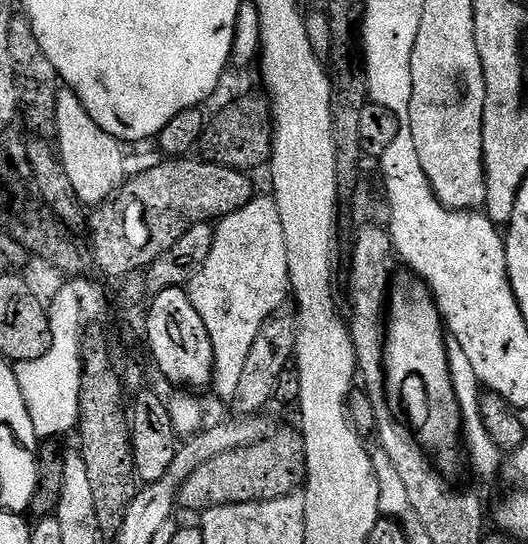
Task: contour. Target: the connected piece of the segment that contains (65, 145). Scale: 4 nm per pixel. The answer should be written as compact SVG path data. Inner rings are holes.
M66 89L60 90L55 97L54 138L59 139L59 159L65 165L65 173L69 173L69 181L73 184L80 204L102 205L123 186L126 159L124 144L105 133L105 129L101 129L101 125L89 117L85 105L81 105L72 91Z

